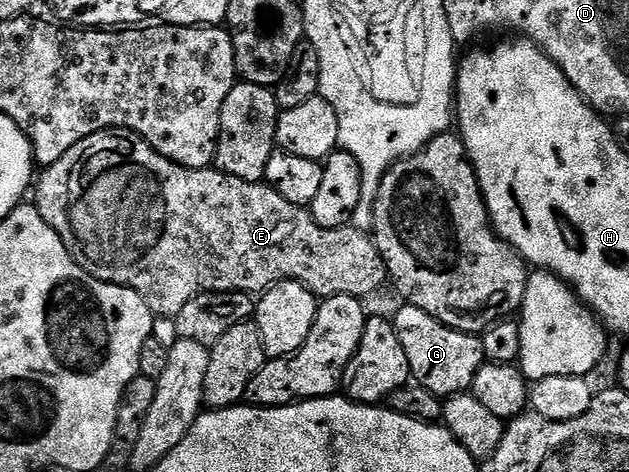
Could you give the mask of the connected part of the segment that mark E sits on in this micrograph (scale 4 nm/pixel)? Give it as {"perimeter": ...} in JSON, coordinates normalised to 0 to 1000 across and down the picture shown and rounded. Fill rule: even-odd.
{"perimeter":[[[181,275],[153,280],[146,288],[127,297],[127,305],[121,305],[121,314],[102,322],[102,331],[95,331],[95,339],[89,339],[89,347],[72,354],[65,369],[57,386],[57,403],[60,394],[60,428],[57,426],[60,456],[84,487],[94,492],[113,487],[118,494],[118,504],[124,511],[126,525],[130,528],[132,540],[129,538],[129,544],[134,549],[145,585],[186,606],[202,606],[207,614],[216,617],[238,646],[238,659],[248,669],[281,676],[286,653],[293,653],[293,644],[299,644],[299,636],[305,636],[320,623],[383,619],[385,623],[410,627],[428,614],[429,608],[440,606],[444,597],[474,597],[479,606],[488,606],[507,633],[545,623],[577,636],[587,633],[587,623],[598,621],[607,604],[615,604],[617,597],[610,551],[604,542],[593,502],[583,489],[561,483],[541,487],[509,483],[509,475],[502,475],[502,466],[493,456],[491,443],[452,424],[452,415],[440,411],[432,396],[409,386],[390,386],[375,373],[358,369],[355,360],[345,356],[332,360],[293,356],[286,347],[254,331],[254,322],[242,316],[232,303],[232,294],[211,280],[183,280]]]}

